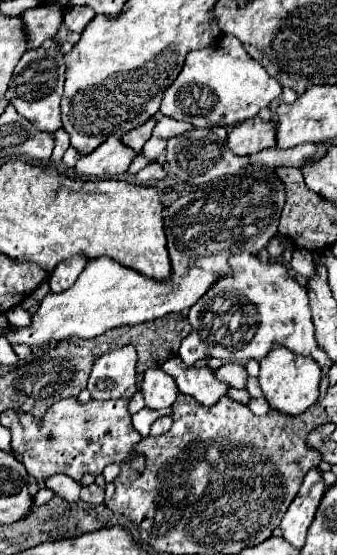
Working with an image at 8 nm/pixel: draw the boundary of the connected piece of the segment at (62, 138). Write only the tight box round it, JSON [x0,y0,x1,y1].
[52,128,70,164]

